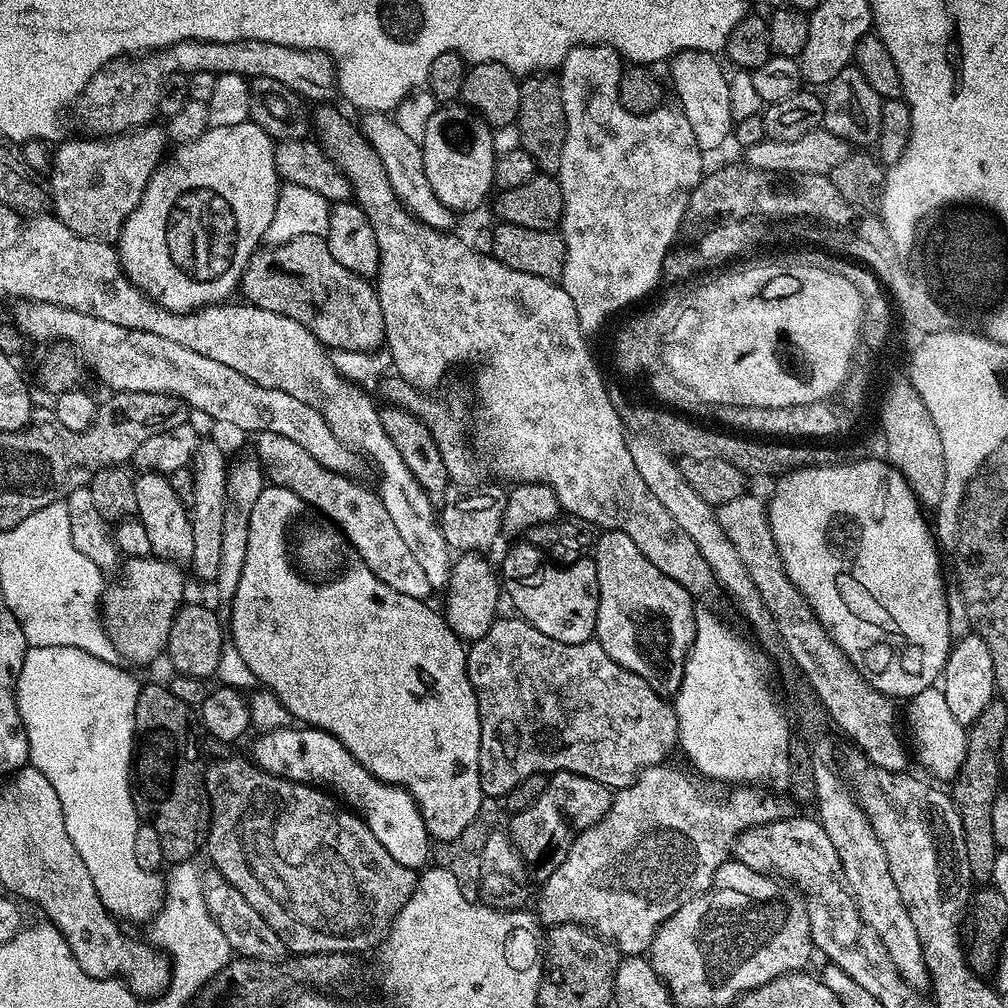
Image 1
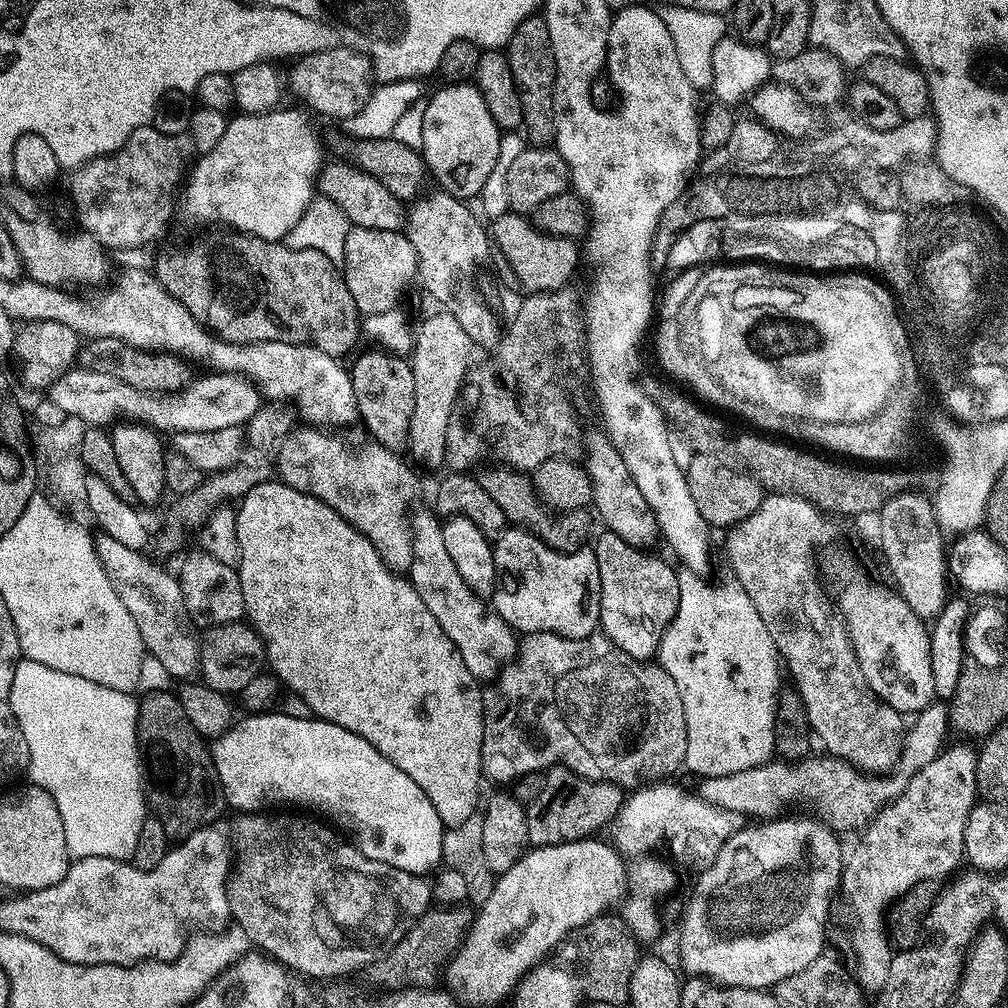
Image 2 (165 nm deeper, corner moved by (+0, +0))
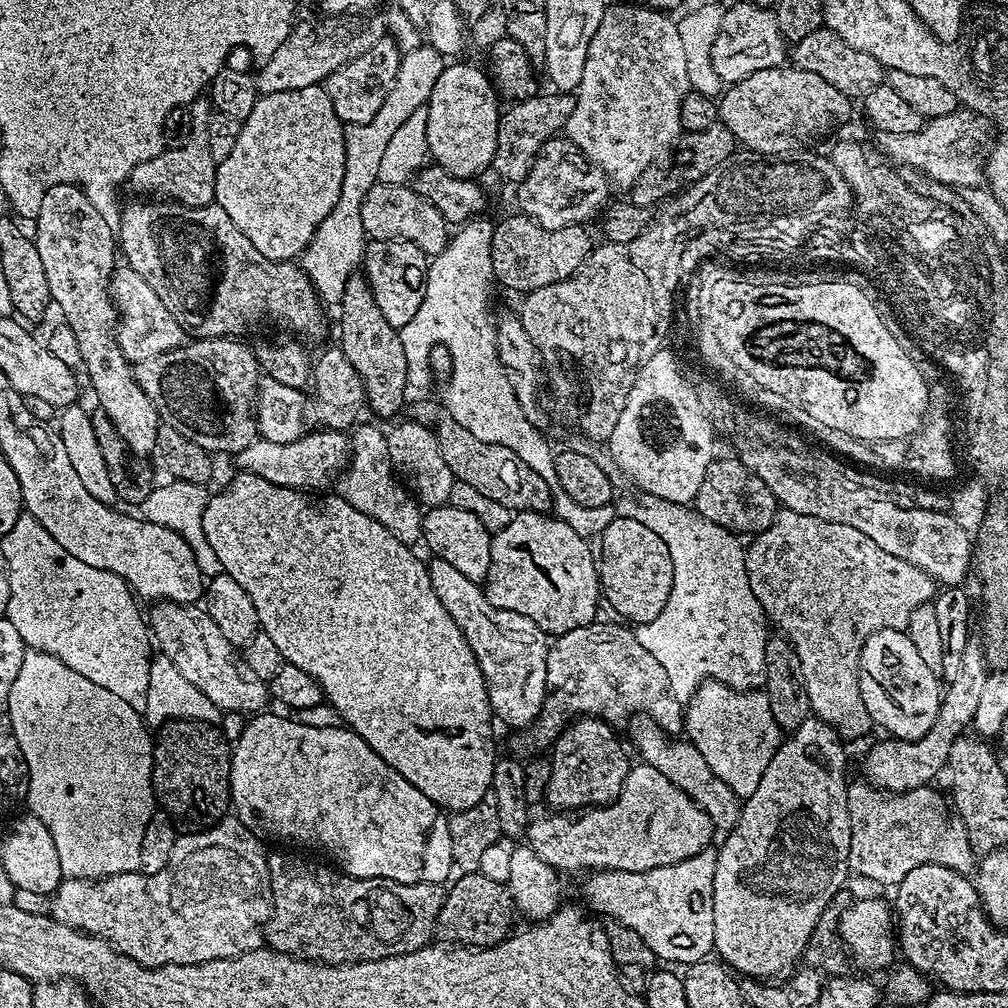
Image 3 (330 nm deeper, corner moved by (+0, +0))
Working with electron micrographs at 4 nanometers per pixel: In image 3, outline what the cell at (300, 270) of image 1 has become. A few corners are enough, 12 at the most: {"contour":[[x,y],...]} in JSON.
{"contour":[[214,202],[120,213],[118,248],[189,337],[316,336],[299,263]]}

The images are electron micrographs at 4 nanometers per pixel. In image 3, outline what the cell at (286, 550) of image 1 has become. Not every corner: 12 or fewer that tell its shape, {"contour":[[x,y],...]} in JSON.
{"contour":[[246,471],[202,516],[406,782],[489,795],[488,687],[382,522]]}

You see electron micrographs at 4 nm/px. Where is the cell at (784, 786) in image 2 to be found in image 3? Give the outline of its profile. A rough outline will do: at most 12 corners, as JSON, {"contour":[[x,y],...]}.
{"contour":[[969,635],[934,726],[917,740],[884,738],[863,779],[886,792],[933,783],[950,746],[969,731],[990,671]]}

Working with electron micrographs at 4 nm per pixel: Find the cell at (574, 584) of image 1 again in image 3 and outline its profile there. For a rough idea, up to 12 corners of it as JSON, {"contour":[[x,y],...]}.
{"contour":[[543,512],[495,533],[482,587],[545,634],[602,604],[589,541]]}

